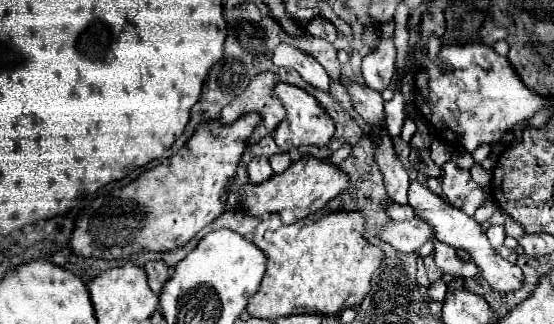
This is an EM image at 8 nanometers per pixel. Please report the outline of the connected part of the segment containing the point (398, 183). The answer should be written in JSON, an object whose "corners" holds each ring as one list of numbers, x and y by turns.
{"corners":[[384,133,382,137,382,145,376,147,376,163,380,167,380,171,384,173,384,187,388,191,388,197,394,203,406,203,406,189,408,189,408,173,402,167,402,163,398,161,394,147,388,139,388,133]]}

